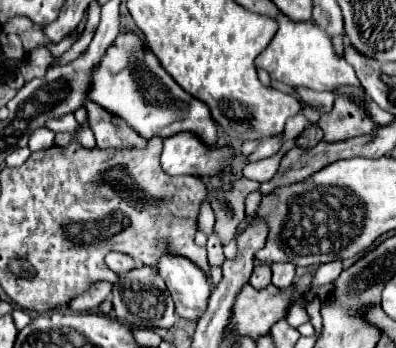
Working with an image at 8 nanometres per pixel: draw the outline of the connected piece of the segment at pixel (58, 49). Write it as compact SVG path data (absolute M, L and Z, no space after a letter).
M69 36L64 38L60 43L54 44L50 43L48 46L45 46L50 50L54 56L61 56L63 53L65 53L69 48L77 41L77 38L75 36Z

